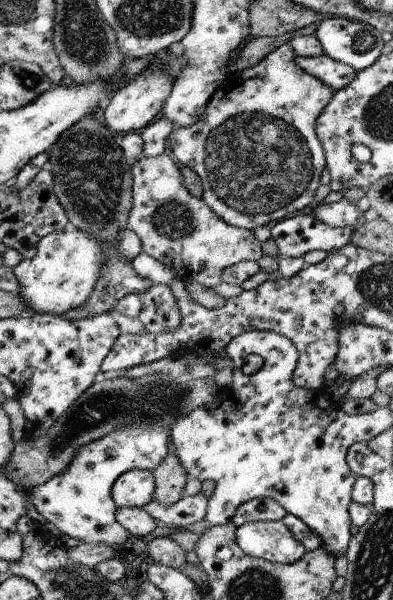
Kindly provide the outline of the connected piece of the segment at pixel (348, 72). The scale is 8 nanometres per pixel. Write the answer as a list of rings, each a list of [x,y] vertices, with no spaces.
[[[292,54],[296,64],[312,76],[316,76],[336,93],[356,79],[357,71],[345,62],[340,62],[327,54],[314,58],[299,58]]]

